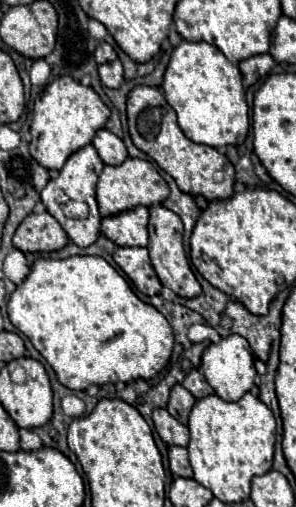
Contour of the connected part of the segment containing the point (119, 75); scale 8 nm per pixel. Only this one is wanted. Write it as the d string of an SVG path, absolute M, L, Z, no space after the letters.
M121 60L101 64L99 66L99 78L107 88L119 88L123 84L123 64L121 64Z

